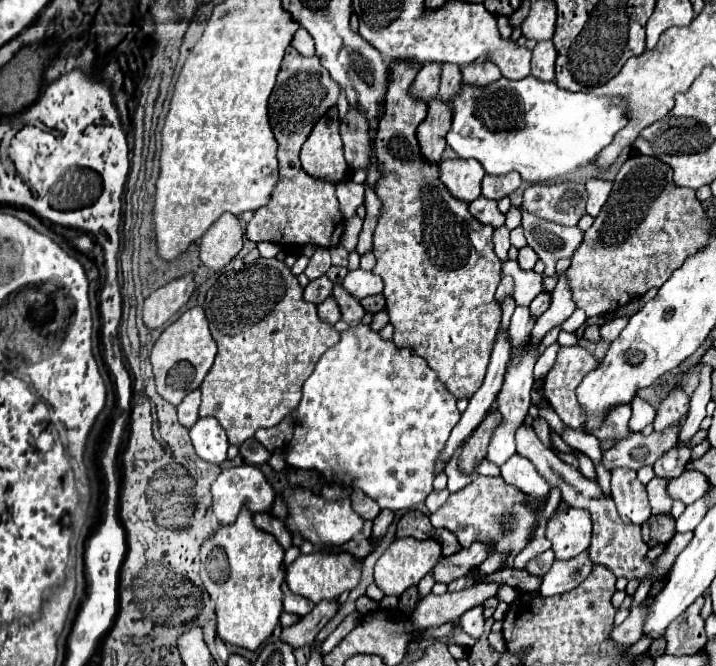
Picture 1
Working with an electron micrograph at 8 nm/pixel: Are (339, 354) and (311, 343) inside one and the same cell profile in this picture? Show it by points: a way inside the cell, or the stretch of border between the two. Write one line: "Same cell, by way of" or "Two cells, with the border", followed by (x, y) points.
Two cells, with the border (294, 414), (302, 398), (304, 383), (313, 373), (319, 358), (329, 348), (339, 343), (341, 339), (340, 333)

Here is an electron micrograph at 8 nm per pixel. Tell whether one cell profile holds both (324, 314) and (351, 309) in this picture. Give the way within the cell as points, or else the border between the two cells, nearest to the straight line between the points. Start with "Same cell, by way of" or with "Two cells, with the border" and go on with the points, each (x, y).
Two cells, with the border (332, 295), (333, 298), (335, 298), (335, 300), (337, 301), (337, 304), (339, 305), (341, 311), (341, 319)

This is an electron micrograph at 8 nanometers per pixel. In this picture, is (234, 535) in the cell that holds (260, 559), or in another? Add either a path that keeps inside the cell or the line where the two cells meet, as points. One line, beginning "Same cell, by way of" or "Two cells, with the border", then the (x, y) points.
Same cell, by way of (239, 565)

